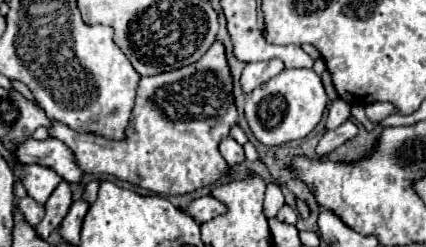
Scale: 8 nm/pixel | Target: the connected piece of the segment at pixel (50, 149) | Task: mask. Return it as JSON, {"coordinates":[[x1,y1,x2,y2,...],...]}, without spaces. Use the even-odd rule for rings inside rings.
{"coordinates":[[30,138,28,142,24,142,24,146,20,146,20,150,16,150,16,154,18,154,22,164,34,164,36,162,36,164,52,168,66,182,82,184,84,172,76,164,74,152,58,138,48,138,44,142]]}

